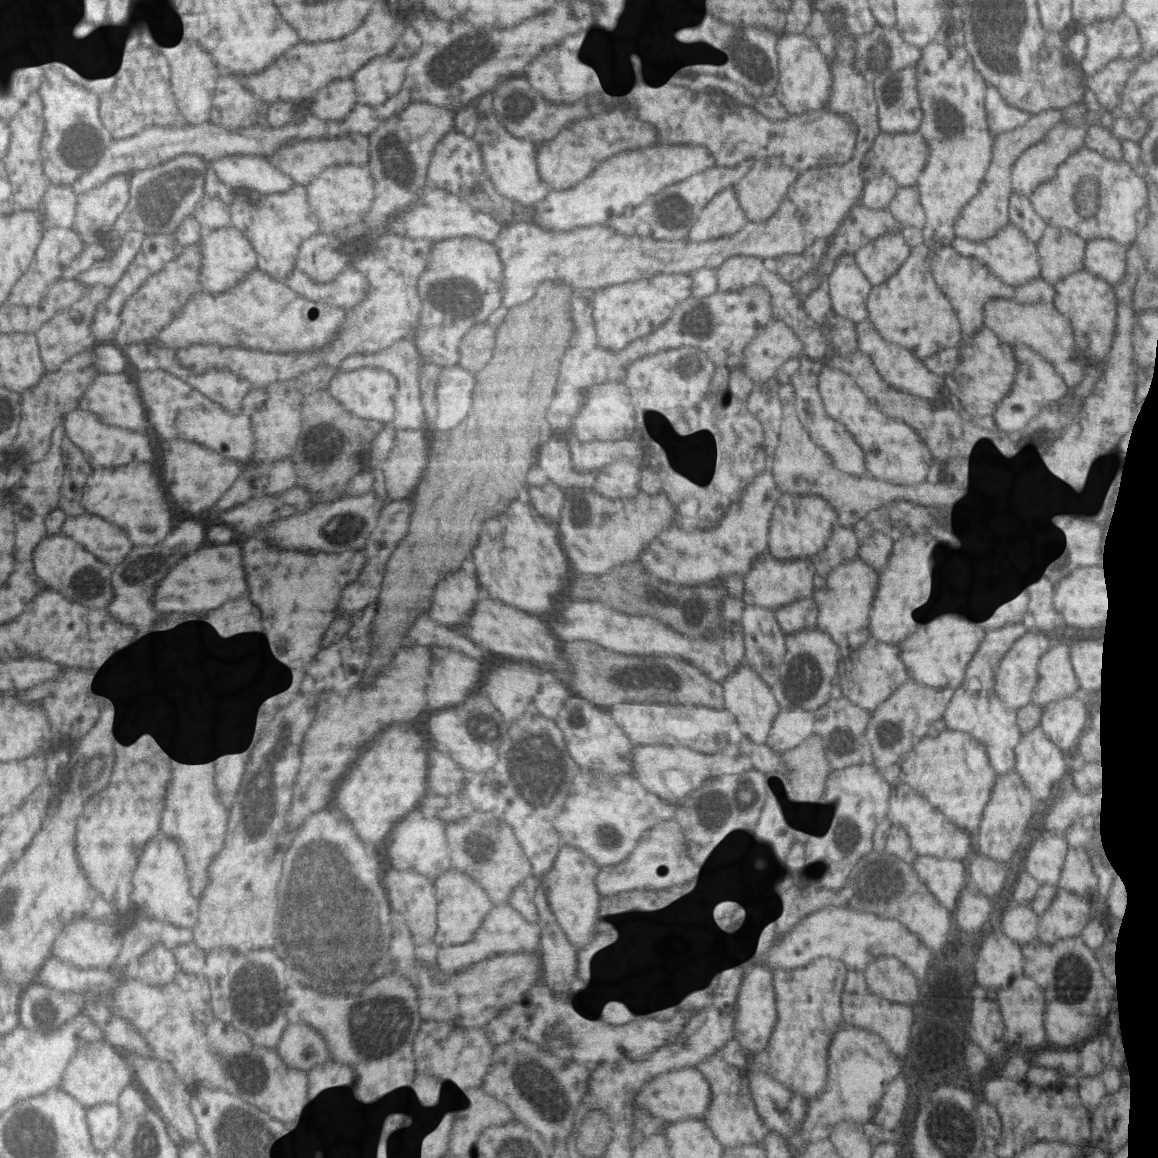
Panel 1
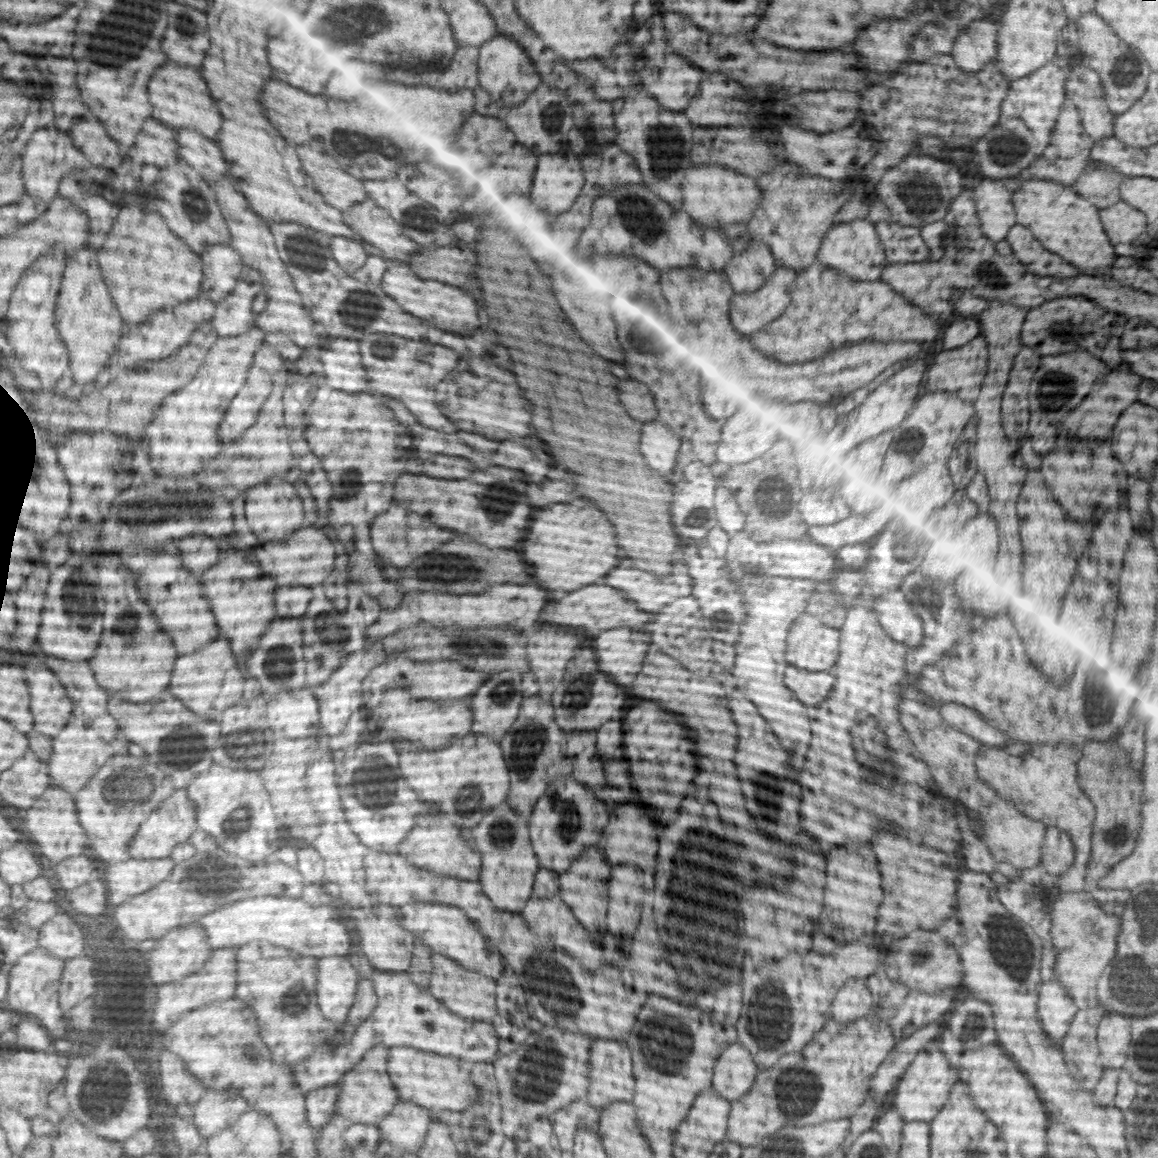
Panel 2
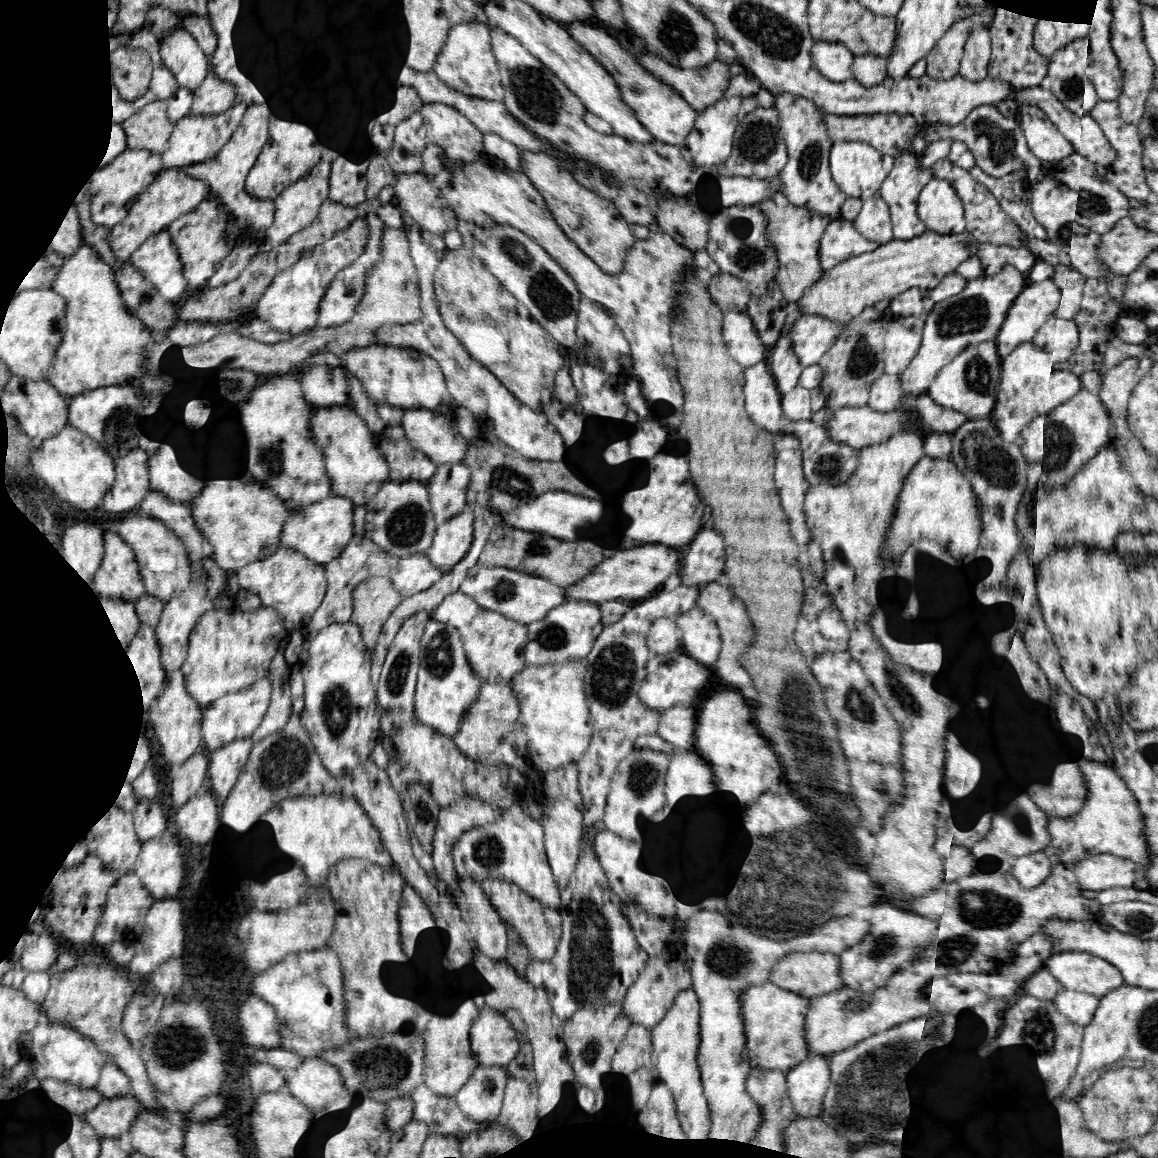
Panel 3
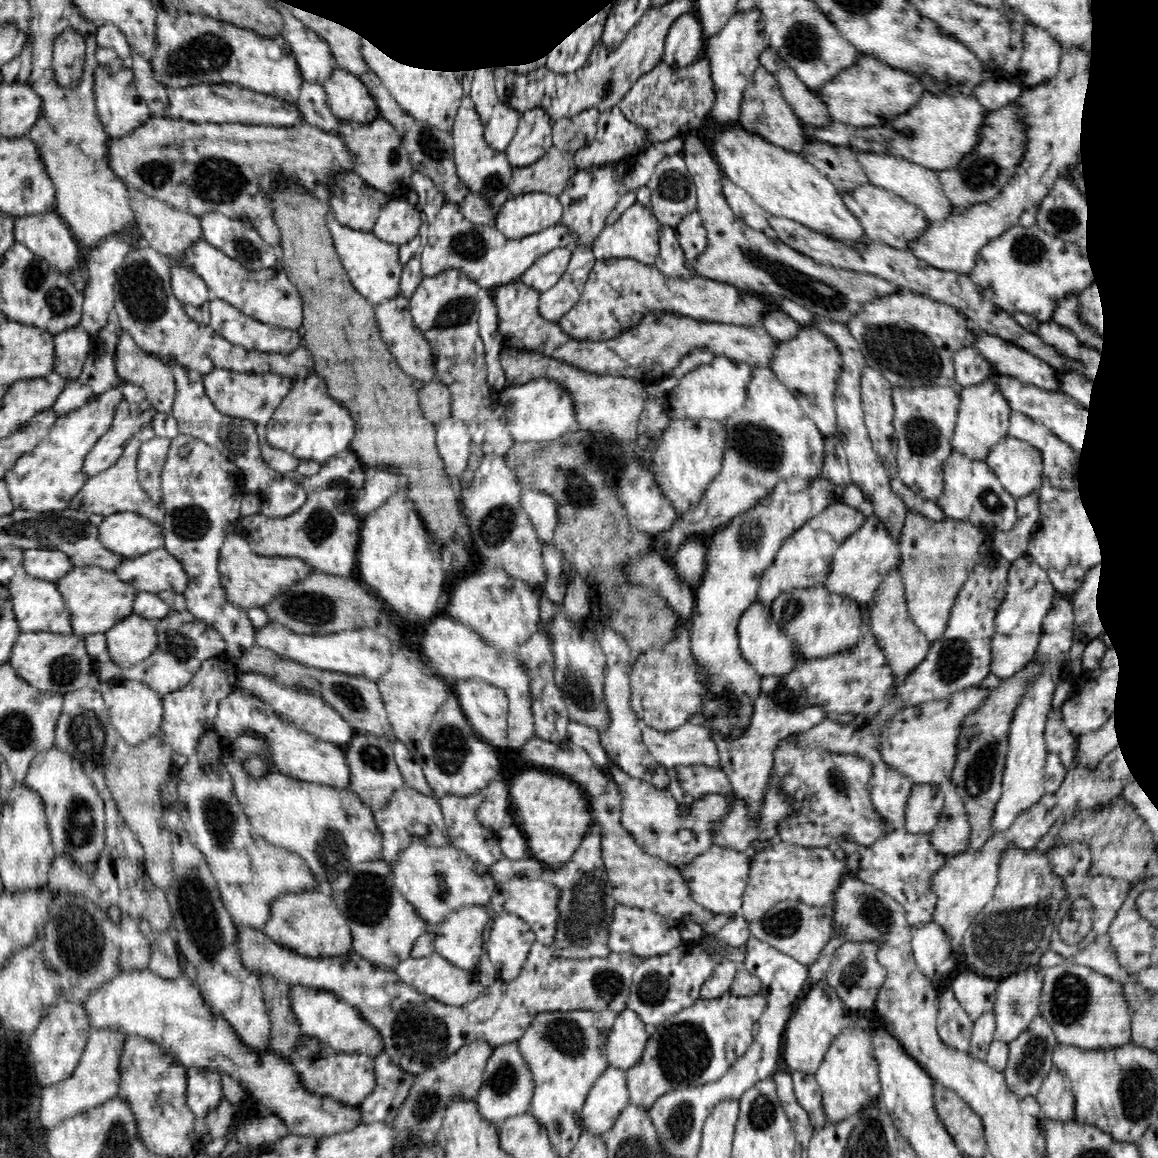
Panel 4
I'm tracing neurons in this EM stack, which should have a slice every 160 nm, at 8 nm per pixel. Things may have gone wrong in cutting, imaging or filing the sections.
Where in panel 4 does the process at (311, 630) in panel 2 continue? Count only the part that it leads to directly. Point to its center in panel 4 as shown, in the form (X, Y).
(186, 640)

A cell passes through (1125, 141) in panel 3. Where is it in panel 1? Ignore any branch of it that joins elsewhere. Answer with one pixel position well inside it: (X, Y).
(58, 204)

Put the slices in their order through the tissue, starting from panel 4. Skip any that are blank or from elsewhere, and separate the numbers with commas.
4, 2, 1, 3

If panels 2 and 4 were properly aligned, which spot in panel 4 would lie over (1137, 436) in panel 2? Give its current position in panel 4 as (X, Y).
(1011, 471)

